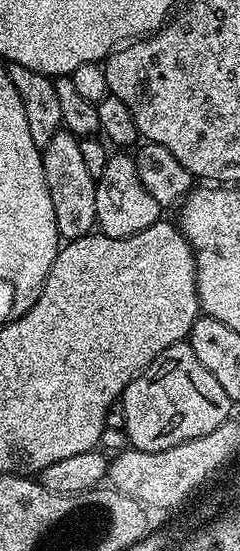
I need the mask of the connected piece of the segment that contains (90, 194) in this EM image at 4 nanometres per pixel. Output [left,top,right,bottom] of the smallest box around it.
[42,130,96,242]

